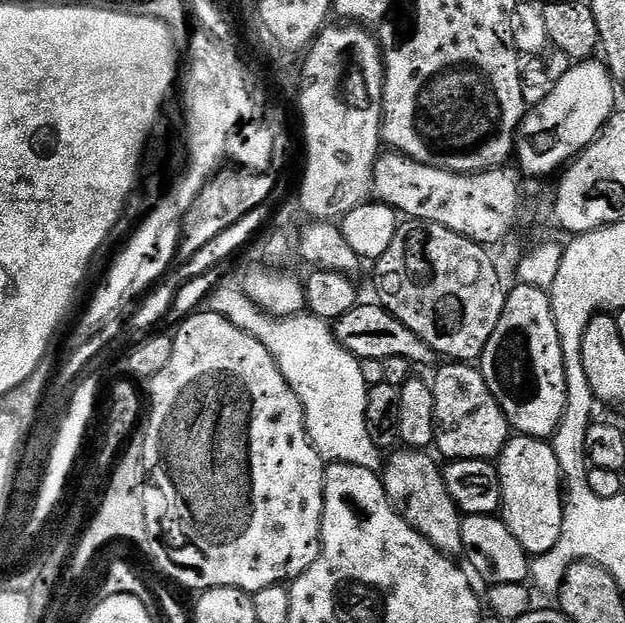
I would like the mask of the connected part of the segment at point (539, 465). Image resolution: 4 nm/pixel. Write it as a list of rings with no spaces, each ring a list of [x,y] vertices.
[[[515,434],[506,442],[496,466],[502,486],[500,518],[512,529],[512,537],[520,541],[527,555],[548,553],[560,541],[564,506],[564,480],[553,446],[544,439]]]

